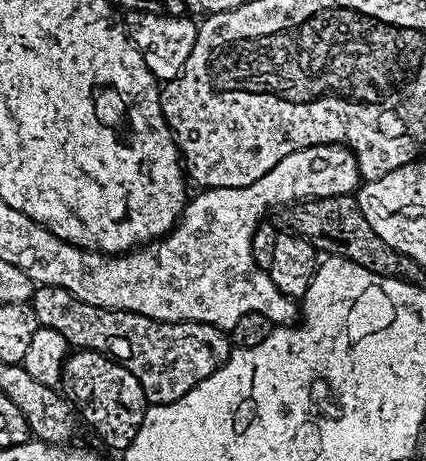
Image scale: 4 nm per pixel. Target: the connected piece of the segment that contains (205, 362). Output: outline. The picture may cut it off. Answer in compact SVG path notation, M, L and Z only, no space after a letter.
M49 284L33 291L30 306L41 328L58 330L73 349L101 352L117 360L138 382L149 405L169 404L182 398L198 382L210 378L228 360L233 349L229 333L193 320L155 320L142 314L123 312L113 308L99 308L82 302L65 288Z

